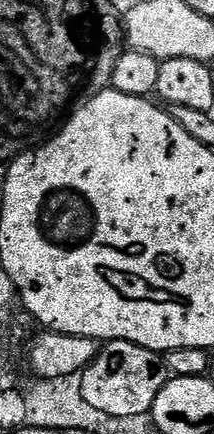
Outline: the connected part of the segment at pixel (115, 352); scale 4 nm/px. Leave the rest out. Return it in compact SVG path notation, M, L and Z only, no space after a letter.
M109 340L99 349L95 360L80 372L82 398L97 410L114 418L151 413L158 390L170 378L161 353L125 340Z

